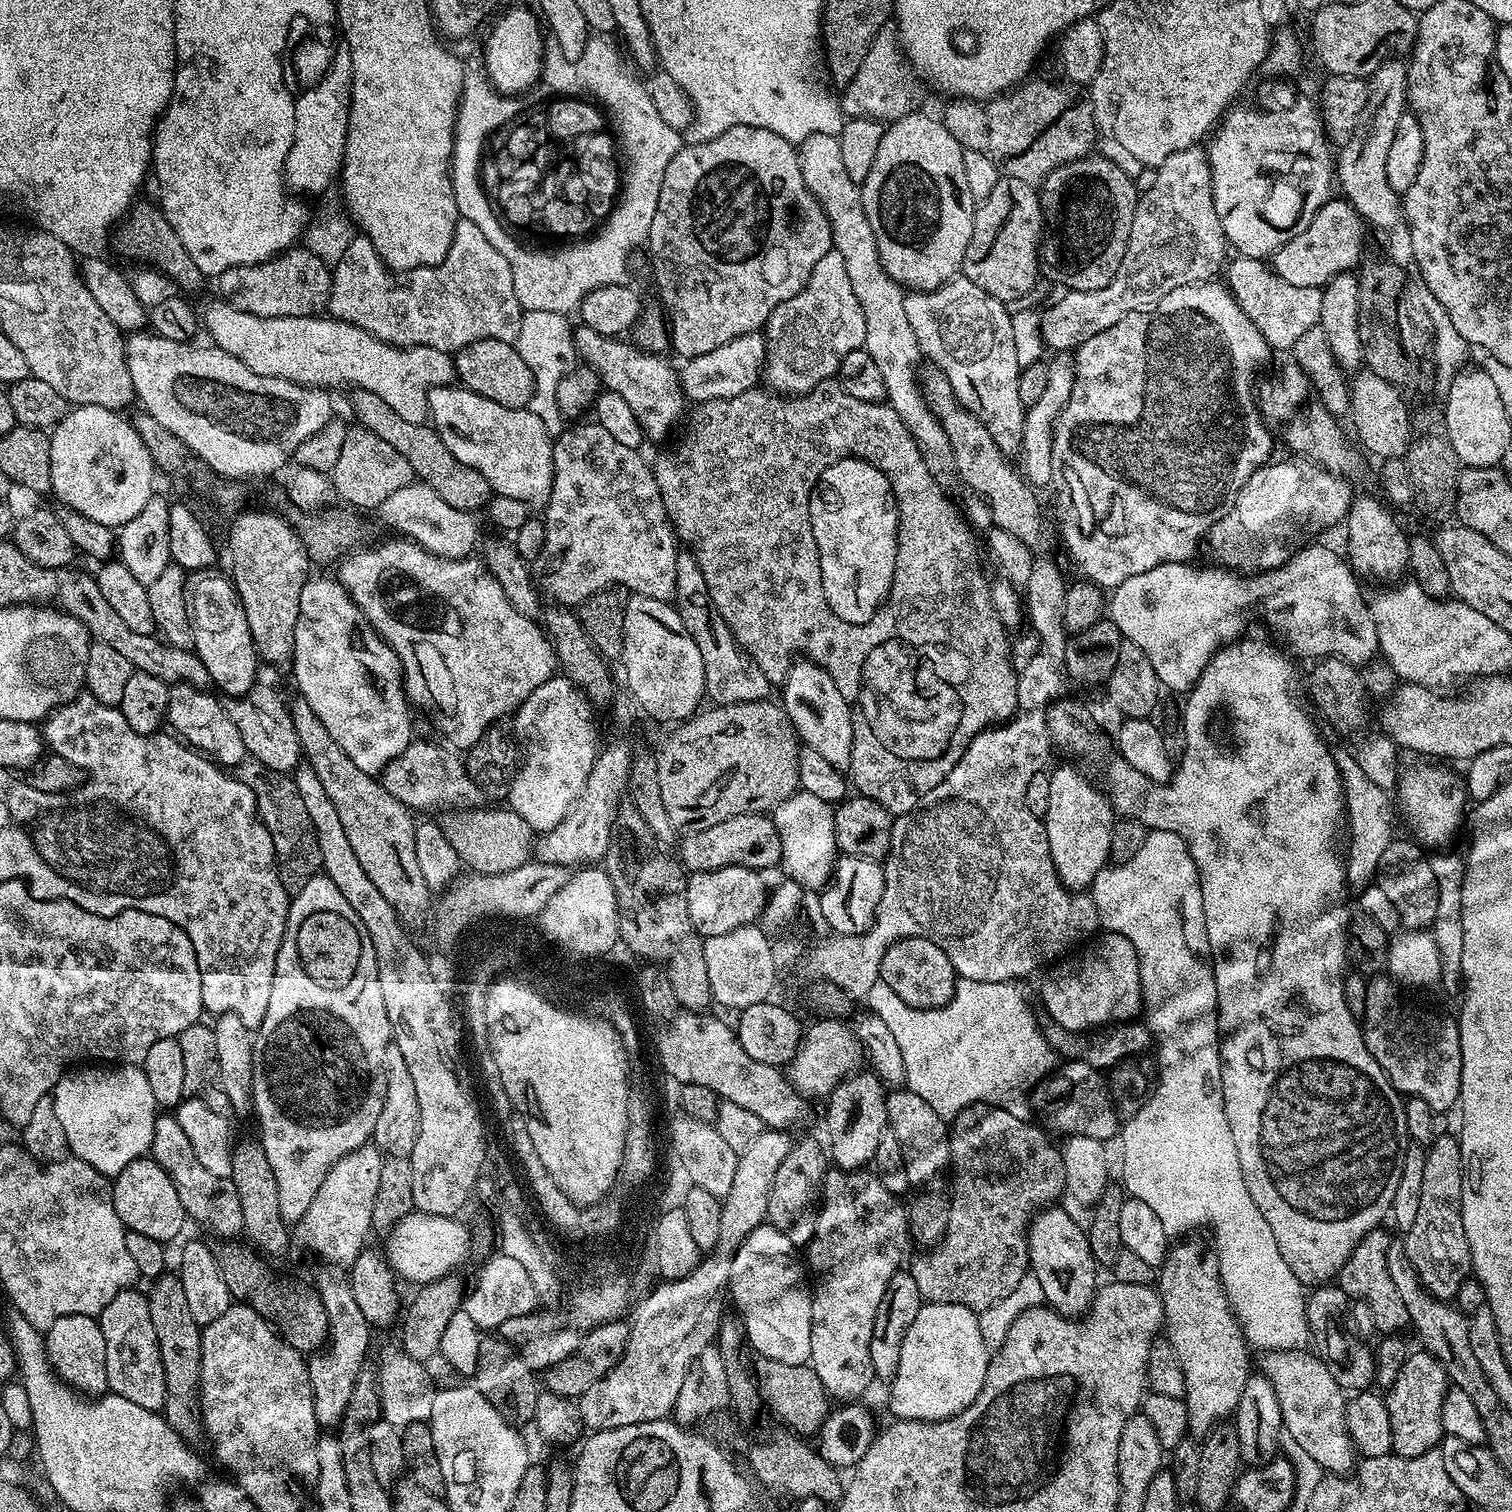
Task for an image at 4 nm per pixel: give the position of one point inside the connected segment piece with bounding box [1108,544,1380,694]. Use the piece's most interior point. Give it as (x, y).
(1178, 615)

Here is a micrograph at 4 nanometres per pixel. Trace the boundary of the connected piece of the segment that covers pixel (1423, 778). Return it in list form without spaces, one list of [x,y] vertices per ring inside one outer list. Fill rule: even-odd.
[[[1424,762],[1417,768],[1408,768],[1399,773],[1398,793],[1400,792],[1400,804],[1404,807],[1404,812],[1408,815],[1408,824],[1413,828],[1415,839],[1421,845],[1428,844],[1448,844],[1456,836],[1456,831],[1466,824],[1466,808],[1464,812],[1464,803],[1469,803],[1470,797],[1466,791],[1465,781],[1456,772],[1451,772],[1448,767],[1440,762]]]

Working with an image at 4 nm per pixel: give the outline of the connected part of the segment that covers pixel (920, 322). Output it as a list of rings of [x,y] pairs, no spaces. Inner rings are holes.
[[[962,274],[946,281],[941,288],[929,292],[909,291],[904,298],[906,318],[910,321],[910,330],[914,330],[914,338],[918,338],[918,346],[925,357],[928,356],[933,365],[941,368],[950,382],[950,390],[954,390],[956,401],[965,408],[986,430],[990,430],[990,438],[998,442],[998,450],[1012,458],[1019,453],[1022,442],[1022,426],[1026,406],[1022,398],[1018,398],[1018,378],[1022,367],[1020,352],[1016,349],[1016,332],[1012,329],[1013,317],[1009,315],[1005,301],[994,298],[982,290],[982,286],[974,286]]]

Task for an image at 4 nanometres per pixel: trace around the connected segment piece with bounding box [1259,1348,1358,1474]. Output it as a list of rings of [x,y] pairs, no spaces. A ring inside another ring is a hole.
[[[1273,1348],[1265,1351],[1260,1360],[1259,1371],[1270,1378],[1270,1386],[1278,1394],[1278,1406],[1282,1406],[1282,1422],[1284,1432],[1289,1434],[1314,1462],[1318,1462],[1321,1470],[1328,1474],[1348,1474],[1358,1463],[1358,1453],[1352,1444],[1352,1439],[1346,1426],[1346,1392],[1334,1382],[1334,1374],[1326,1370],[1326,1366],[1315,1351],[1304,1348]]]

